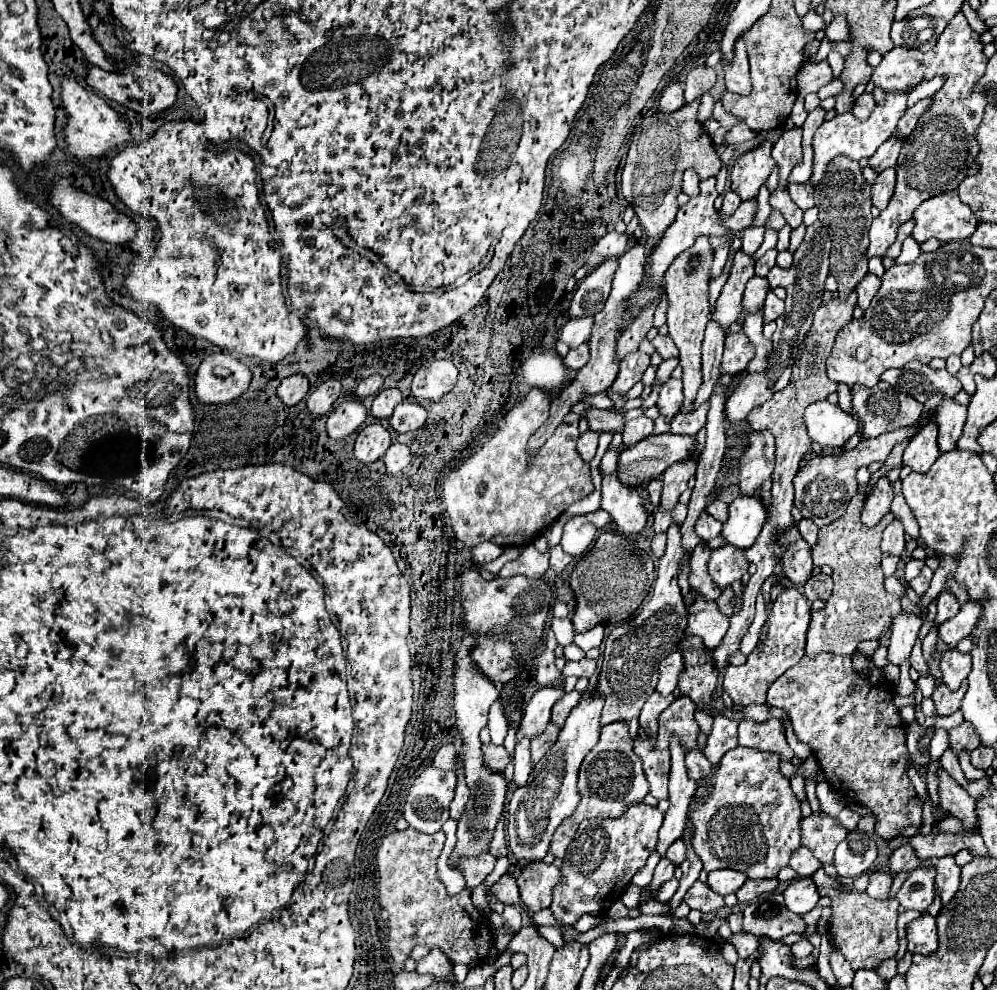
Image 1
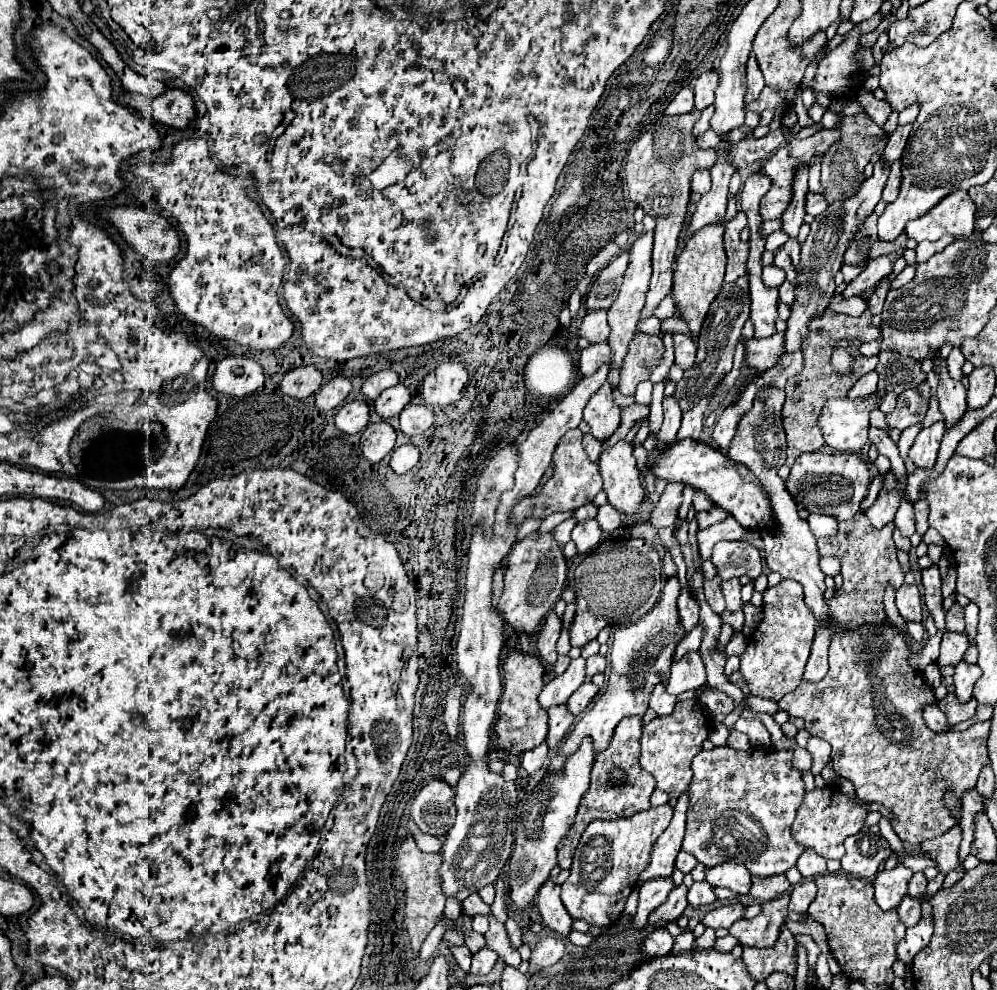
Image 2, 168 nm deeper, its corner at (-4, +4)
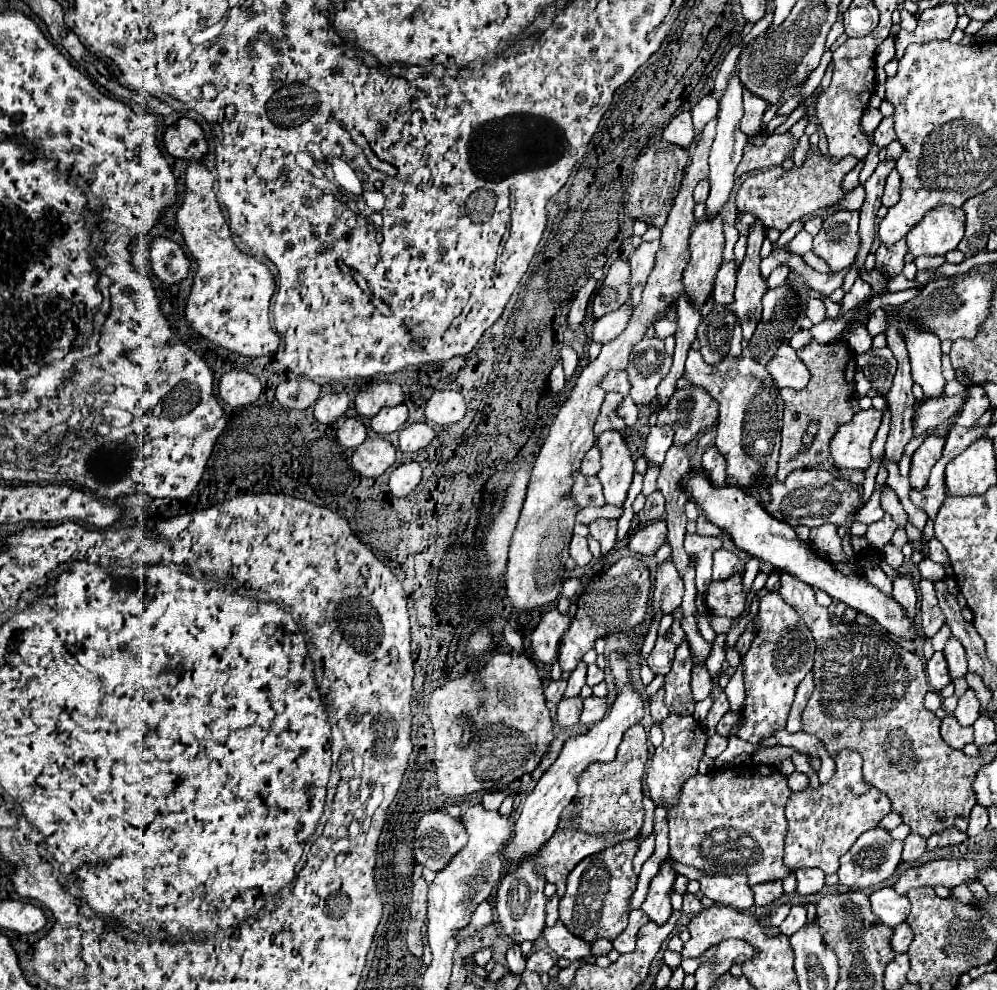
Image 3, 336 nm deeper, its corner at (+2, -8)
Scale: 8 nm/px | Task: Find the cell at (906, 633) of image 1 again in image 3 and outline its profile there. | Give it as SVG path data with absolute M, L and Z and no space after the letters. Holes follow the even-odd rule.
M898 575L894 579L894 591L892 591L894 599L904 607L904 611L914 617L916 615L916 589L914 589L914 581L910 575Z

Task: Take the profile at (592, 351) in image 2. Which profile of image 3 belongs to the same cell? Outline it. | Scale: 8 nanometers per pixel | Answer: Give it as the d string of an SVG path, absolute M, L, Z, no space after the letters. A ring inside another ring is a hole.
M610 371L604 381L602 381L602 389L604 391L618 391L622 397L628 395L630 391L630 381L628 381L628 375L626 371Z

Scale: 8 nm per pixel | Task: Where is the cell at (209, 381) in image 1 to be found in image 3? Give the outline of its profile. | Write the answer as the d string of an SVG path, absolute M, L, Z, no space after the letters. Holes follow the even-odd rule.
M230 371L220 379L218 385L220 399L232 407L250 405L260 397L260 393L260 381L246 371Z

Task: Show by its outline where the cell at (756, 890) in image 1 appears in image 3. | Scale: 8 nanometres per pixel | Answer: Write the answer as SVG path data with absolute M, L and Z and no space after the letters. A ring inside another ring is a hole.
M768 881L768 883L760 883L756 887L752 887L754 897L756 897L756 905L770 905L772 901L782 897L782 881Z

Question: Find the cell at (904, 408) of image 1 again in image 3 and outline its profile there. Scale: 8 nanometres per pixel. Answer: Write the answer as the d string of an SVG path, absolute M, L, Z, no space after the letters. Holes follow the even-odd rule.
M962 391L954 397L940 397L940 399L928 399L916 403L916 415L912 419L914 435L922 435L924 431L938 427L940 423L956 417L966 399L968 399L968 391Z

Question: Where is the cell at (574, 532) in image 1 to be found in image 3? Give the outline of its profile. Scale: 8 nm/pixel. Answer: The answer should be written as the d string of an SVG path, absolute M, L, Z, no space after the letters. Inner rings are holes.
M578 535L572 537L570 557L572 557L572 559L576 561L576 565L580 565L580 567L586 567L586 565L592 561L592 555L590 555L590 551L588 551L588 541L586 541L586 537L578 537Z

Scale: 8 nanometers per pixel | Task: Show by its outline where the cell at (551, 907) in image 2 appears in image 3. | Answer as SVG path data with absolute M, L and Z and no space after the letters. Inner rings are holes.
M560 921L554 927L544 929L544 939L558 957L566 957L570 961L584 961L590 965L596 963L592 955L592 945L586 943L584 939L574 937Z

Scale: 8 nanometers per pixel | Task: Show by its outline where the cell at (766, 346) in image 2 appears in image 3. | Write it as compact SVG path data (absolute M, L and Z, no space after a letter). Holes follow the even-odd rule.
M782 343L778 347L778 353L766 365L766 369L770 371L778 387L804 389L804 385L808 385L808 367L800 361L796 351L788 343Z

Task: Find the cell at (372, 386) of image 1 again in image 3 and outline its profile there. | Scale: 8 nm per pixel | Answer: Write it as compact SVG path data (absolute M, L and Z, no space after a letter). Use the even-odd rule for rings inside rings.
M370 383L356 395L354 407L362 417L374 417L382 407L394 407L404 401L402 387L398 383Z

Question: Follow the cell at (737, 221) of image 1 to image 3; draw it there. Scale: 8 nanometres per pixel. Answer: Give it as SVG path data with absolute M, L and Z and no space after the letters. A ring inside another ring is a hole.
M810 149L808 159L802 167L794 167L792 171L784 171L782 167L772 167L762 173L752 173L750 177L746 177L736 193L736 209L738 213L750 211L768 229L786 231L794 221L812 217L816 211L834 207L840 201L844 201L846 191L842 189L842 179L858 163L860 159L852 155L840 159L840 163L830 163L828 157Z

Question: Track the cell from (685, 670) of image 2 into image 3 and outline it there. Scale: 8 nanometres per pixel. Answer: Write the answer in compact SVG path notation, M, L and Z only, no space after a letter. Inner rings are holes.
M694 667L692 669L692 693L696 701L702 701L710 695L712 691L712 681L710 681L710 673L706 671L706 667Z

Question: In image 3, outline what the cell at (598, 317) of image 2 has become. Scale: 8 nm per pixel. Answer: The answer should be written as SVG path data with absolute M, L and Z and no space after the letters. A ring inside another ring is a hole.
M622 305L620 309L596 319L594 329L592 329L592 341L608 343L616 335L620 335L632 317L632 309L634 309L634 305Z

